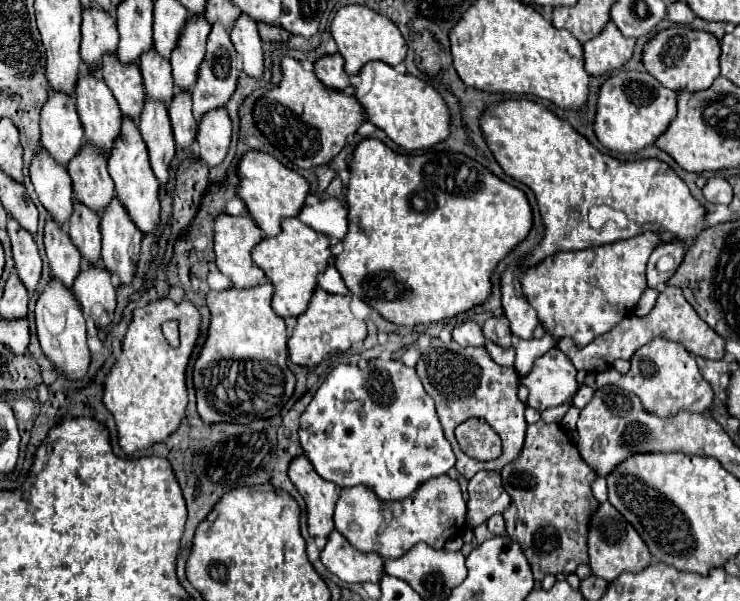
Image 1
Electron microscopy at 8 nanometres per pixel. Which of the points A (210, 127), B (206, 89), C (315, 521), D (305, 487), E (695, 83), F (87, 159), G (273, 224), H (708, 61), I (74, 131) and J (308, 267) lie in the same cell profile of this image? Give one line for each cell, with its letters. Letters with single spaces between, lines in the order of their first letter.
A
B
C D
E H
F
G
I
J

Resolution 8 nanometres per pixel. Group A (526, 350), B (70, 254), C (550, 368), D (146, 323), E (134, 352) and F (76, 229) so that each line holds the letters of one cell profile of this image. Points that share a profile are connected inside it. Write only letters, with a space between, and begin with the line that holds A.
A
B
C
D E
F

